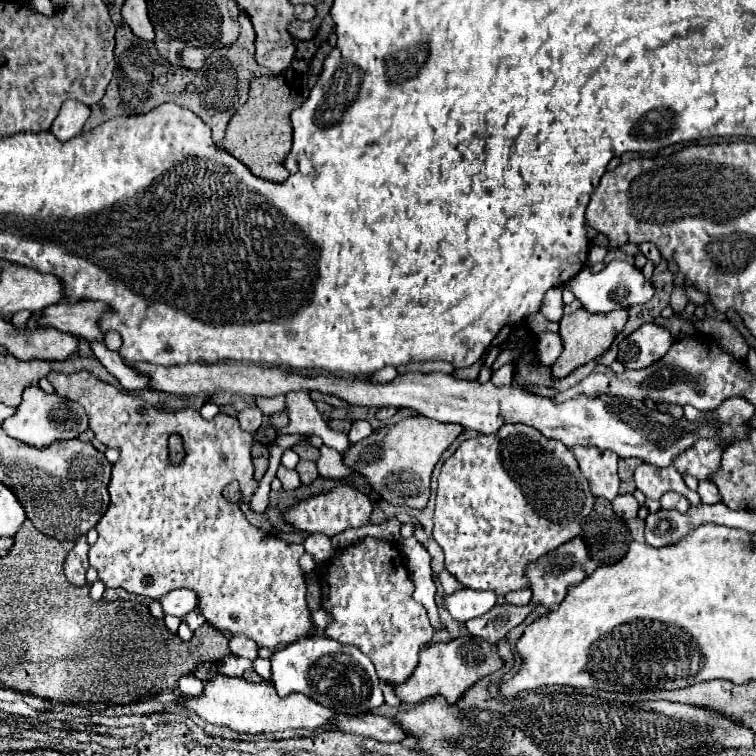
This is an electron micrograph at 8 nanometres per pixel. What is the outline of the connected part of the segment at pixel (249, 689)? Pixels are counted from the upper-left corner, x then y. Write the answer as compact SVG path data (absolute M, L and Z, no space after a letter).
M216 673L204 685L204 695L182 701L186 709L196 711L204 721L228 725L238 733L276 733L286 729L318 729L330 723L336 715L332 707L324 707L304 693L290 693L280 697L272 683L250 683L242 677L226 677Z

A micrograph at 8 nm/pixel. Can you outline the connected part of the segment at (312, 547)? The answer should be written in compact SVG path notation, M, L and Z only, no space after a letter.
M310 533L302 545L304 545L306 553L310 553L314 557L314 561L318 561L318 563L324 563L334 555L330 537L324 533Z

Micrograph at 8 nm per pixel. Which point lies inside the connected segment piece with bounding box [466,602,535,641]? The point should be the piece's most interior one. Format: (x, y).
(495, 624)

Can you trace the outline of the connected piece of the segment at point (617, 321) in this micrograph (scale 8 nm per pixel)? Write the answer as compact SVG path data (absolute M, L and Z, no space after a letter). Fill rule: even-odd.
M580 307L578 311L564 315L560 319L560 337L564 343L564 351L558 357L558 361L550 367L552 377L562 379L562 377L570 375L574 369L578 369L580 365L586 365L586 363L598 359L612 345L614 337L622 331L626 319L628 319L626 309L618 309L618 311L610 311L610 313L590 313L590 311L584 311L584 307Z

